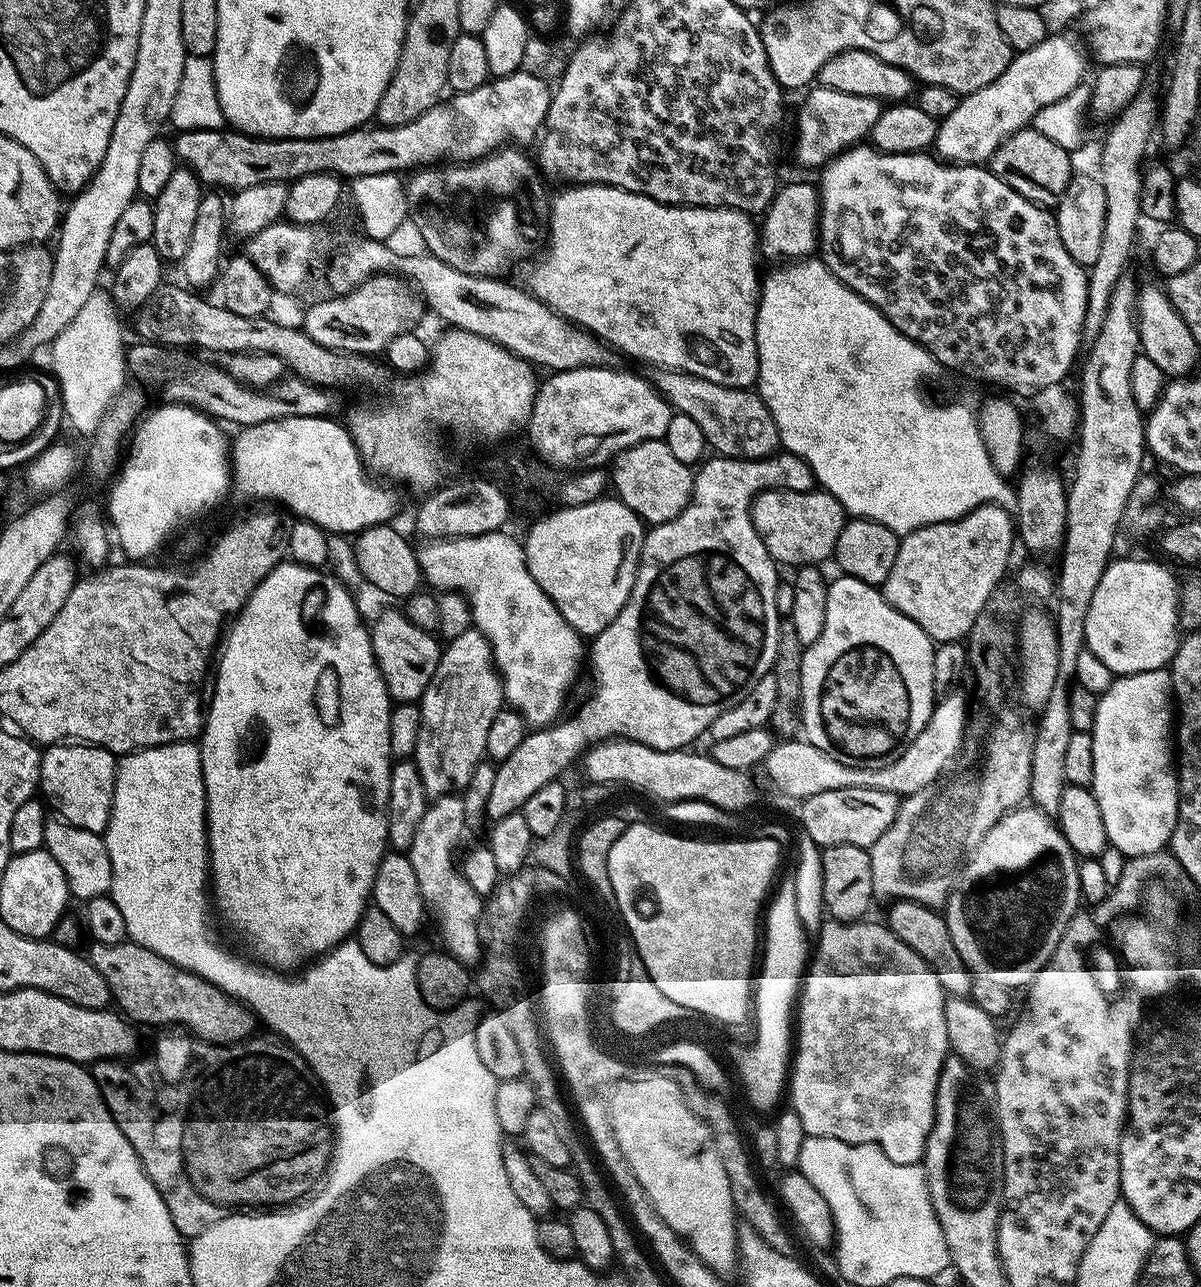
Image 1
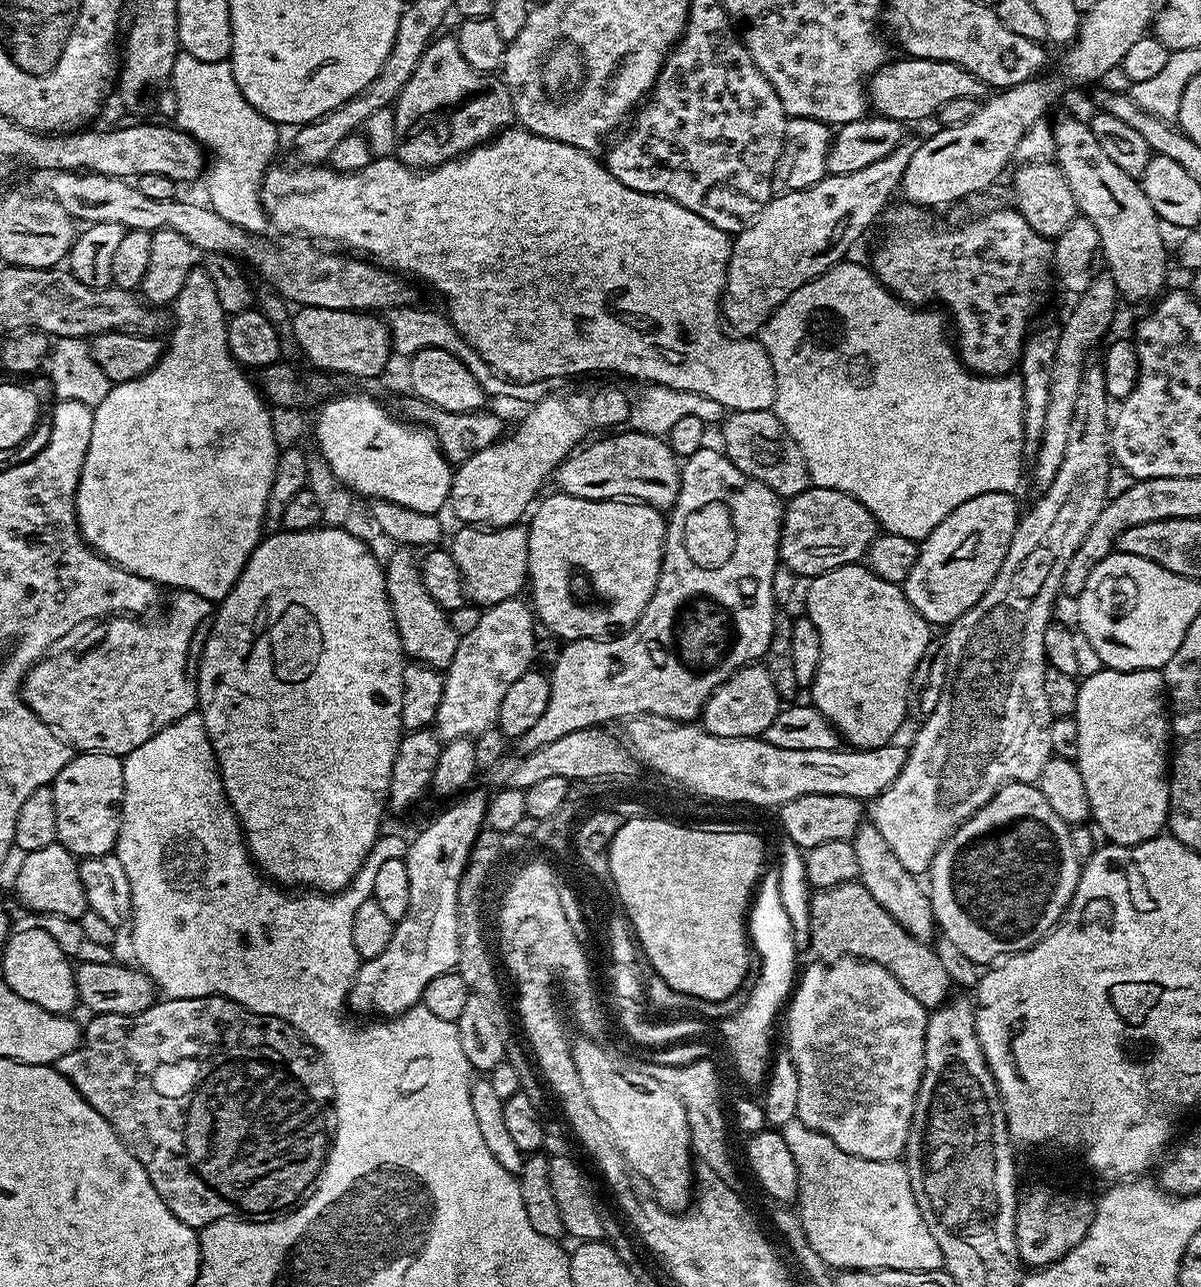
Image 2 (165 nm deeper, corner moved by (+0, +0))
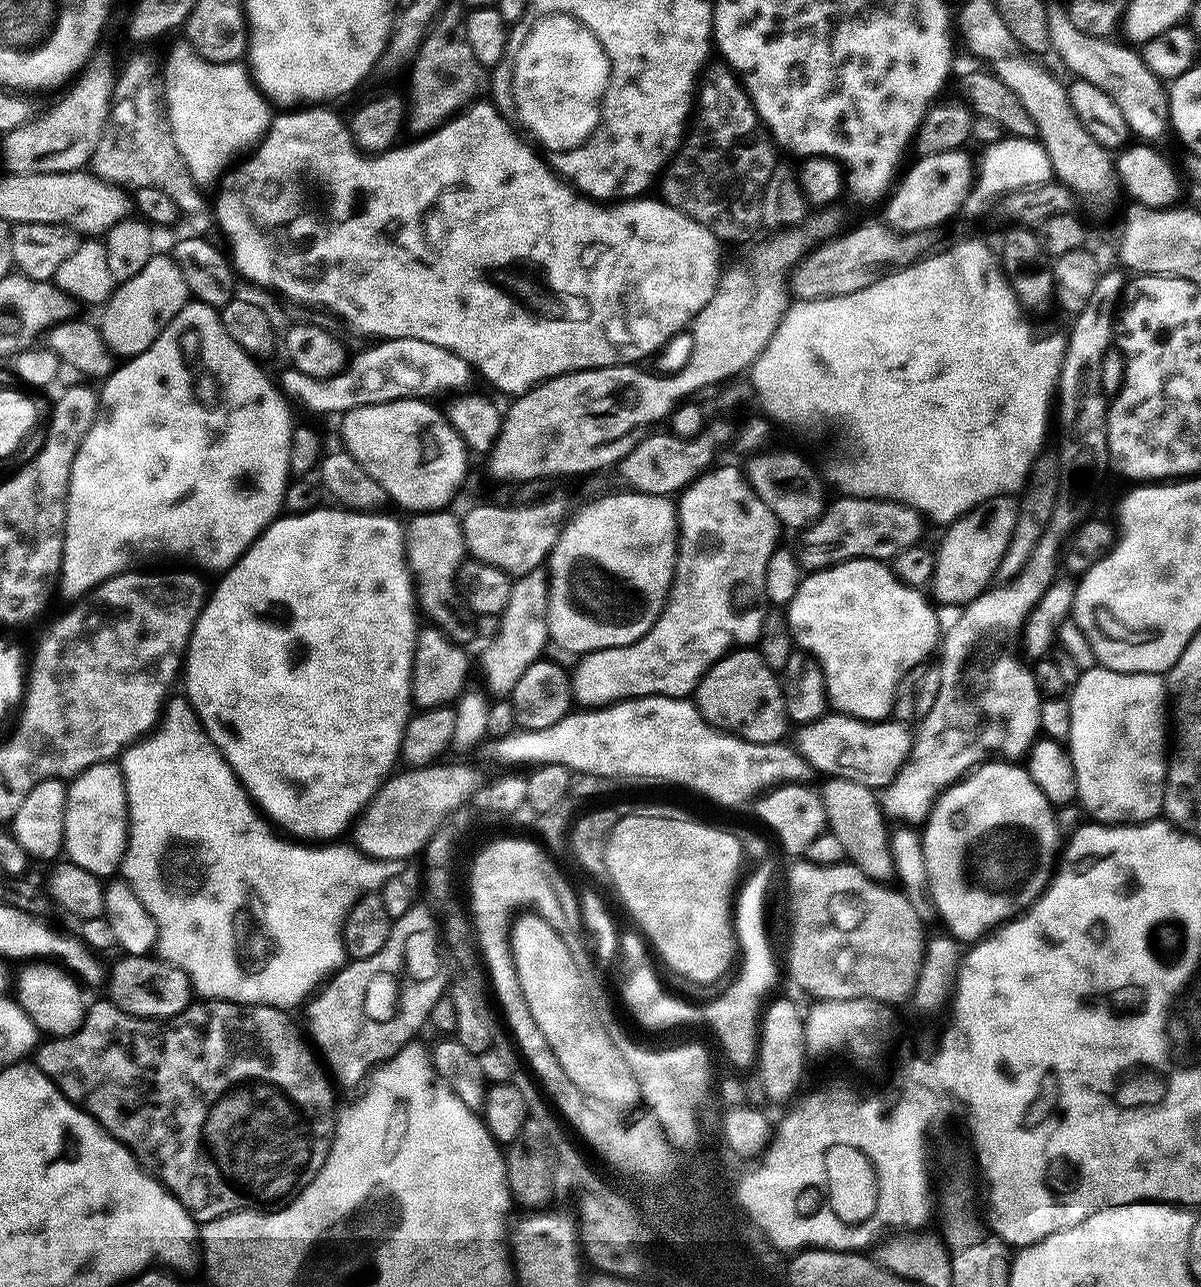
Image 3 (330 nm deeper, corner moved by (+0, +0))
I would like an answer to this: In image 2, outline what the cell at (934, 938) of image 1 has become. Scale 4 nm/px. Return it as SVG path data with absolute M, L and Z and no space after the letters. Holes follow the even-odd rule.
M861 823L851 842L854 846L854 854L858 857L859 883L864 884L866 890L870 890L874 902L878 902L878 906L882 906L882 910L886 910L886 914L890 914L890 918L894 918L894 922L898 922L898 926L906 930L906 934L925 942L931 941L937 935L938 925L936 916L932 913L932 901L925 885L923 888L916 881L919 879L910 870L906 870L902 862L898 862L886 838L878 834L875 824Z

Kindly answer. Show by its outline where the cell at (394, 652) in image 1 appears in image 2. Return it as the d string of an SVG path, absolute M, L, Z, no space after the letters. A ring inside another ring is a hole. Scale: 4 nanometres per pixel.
M407 546L397 547L395 551L396 553L389 558L388 564L386 560L386 563L383 565L383 570L384 581L386 582L386 594L392 607L392 617L396 623L398 638L402 642L404 655L409 661L417 664L426 664L428 667L437 670L447 670L450 662L454 658L454 650L458 650L460 635L455 632L451 625L449 613L440 608L438 602L434 602L434 598L430 598L430 594L424 585L424 580L420 577L422 564L418 559L417 553Z

